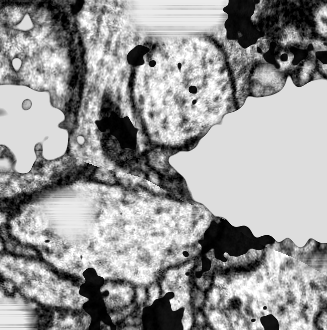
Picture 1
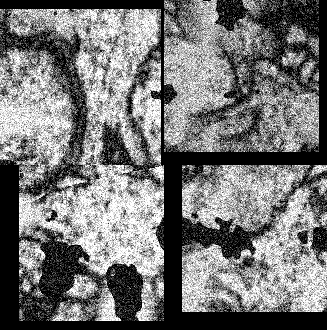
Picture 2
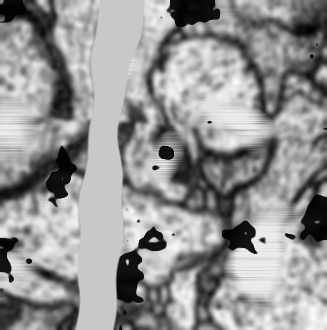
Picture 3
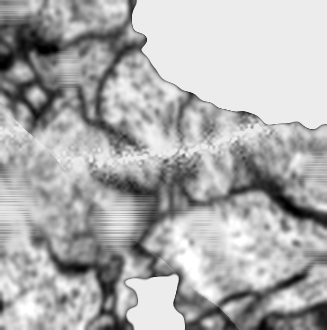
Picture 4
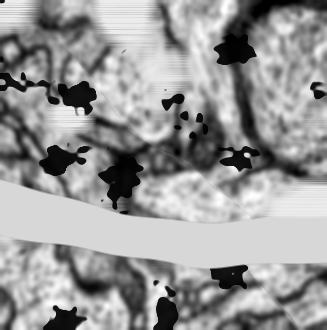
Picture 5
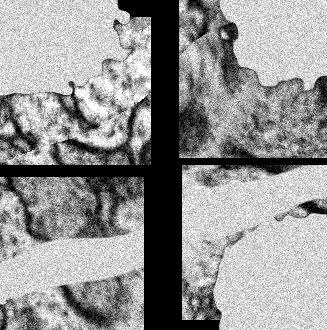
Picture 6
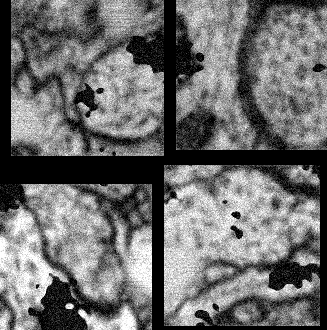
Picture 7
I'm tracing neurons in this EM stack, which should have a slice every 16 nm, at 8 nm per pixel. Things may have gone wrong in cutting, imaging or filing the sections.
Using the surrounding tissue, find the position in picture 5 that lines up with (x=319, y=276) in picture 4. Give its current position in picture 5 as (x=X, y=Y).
(x=315, y=293)

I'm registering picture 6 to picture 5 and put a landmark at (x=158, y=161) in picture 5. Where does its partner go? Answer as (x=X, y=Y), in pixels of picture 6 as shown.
(x=132, y=181)

